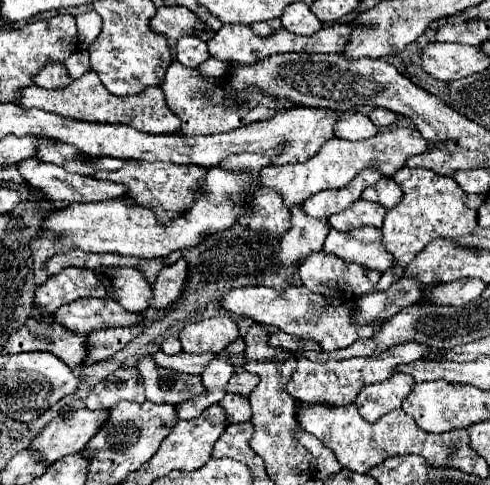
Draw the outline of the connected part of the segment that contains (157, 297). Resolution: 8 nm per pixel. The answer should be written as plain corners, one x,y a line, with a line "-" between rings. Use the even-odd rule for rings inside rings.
181,257
177,263
161,269
153,285
153,297
149,305
155,309
165,309
167,305
175,303
179,299
179,293
183,293
185,283
187,283
187,261

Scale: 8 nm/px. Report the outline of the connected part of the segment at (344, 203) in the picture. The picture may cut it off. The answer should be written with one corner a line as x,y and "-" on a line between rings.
363,169
363,173
359,173
359,177
351,181
351,185
345,185
343,189
325,189
323,193
315,193
313,197
309,197
303,205
305,213
317,219
327,219
329,215
339,213
355,203
361,197
363,189
375,185
375,181
379,181
381,177
383,175
379,173
379,169

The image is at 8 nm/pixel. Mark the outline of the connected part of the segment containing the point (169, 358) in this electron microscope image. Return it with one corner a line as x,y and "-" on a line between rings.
163,351
153,353
153,359
157,365
167,367
167,369
175,369
181,373
189,373
189,375
199,375
203,373
203,369
207,367
207,363
215,357
215,353
203,353
203,355
191,355
191,353
177,353
177,355
167,355

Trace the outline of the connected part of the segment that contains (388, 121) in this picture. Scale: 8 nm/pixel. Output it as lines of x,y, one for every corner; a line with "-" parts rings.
373,109
373,113
369,115
369,119
377,125
377,127
391,127
391,125
397,125
401,115
395,115
393,111
389,109

